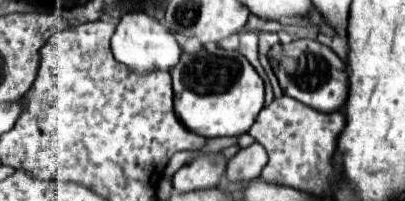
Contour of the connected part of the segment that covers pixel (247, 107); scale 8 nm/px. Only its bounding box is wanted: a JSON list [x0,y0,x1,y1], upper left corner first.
[171,47,263,137]

